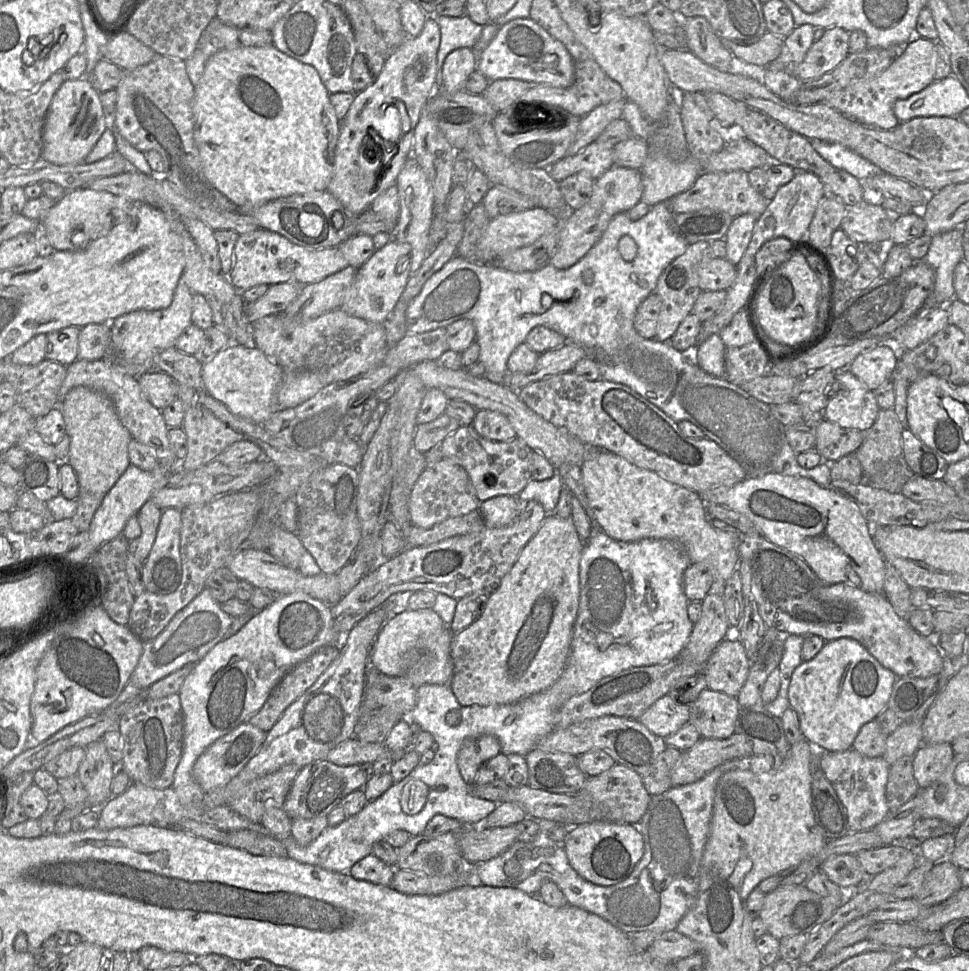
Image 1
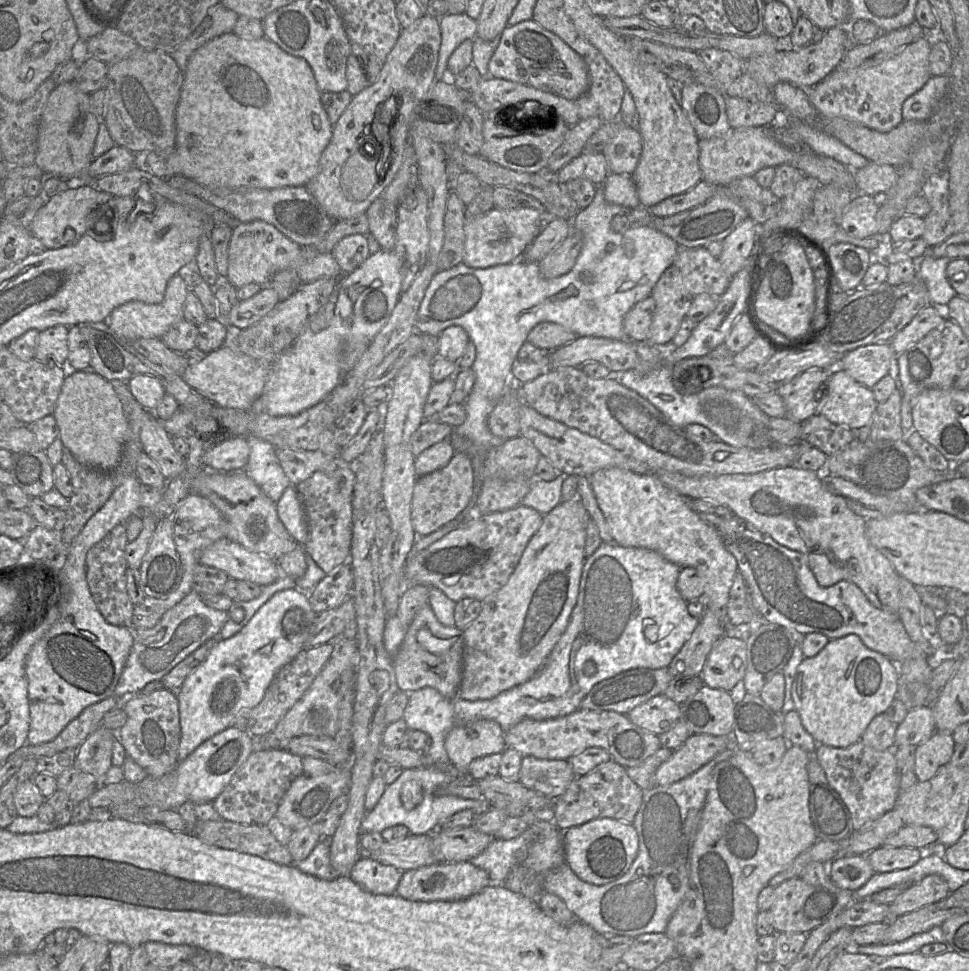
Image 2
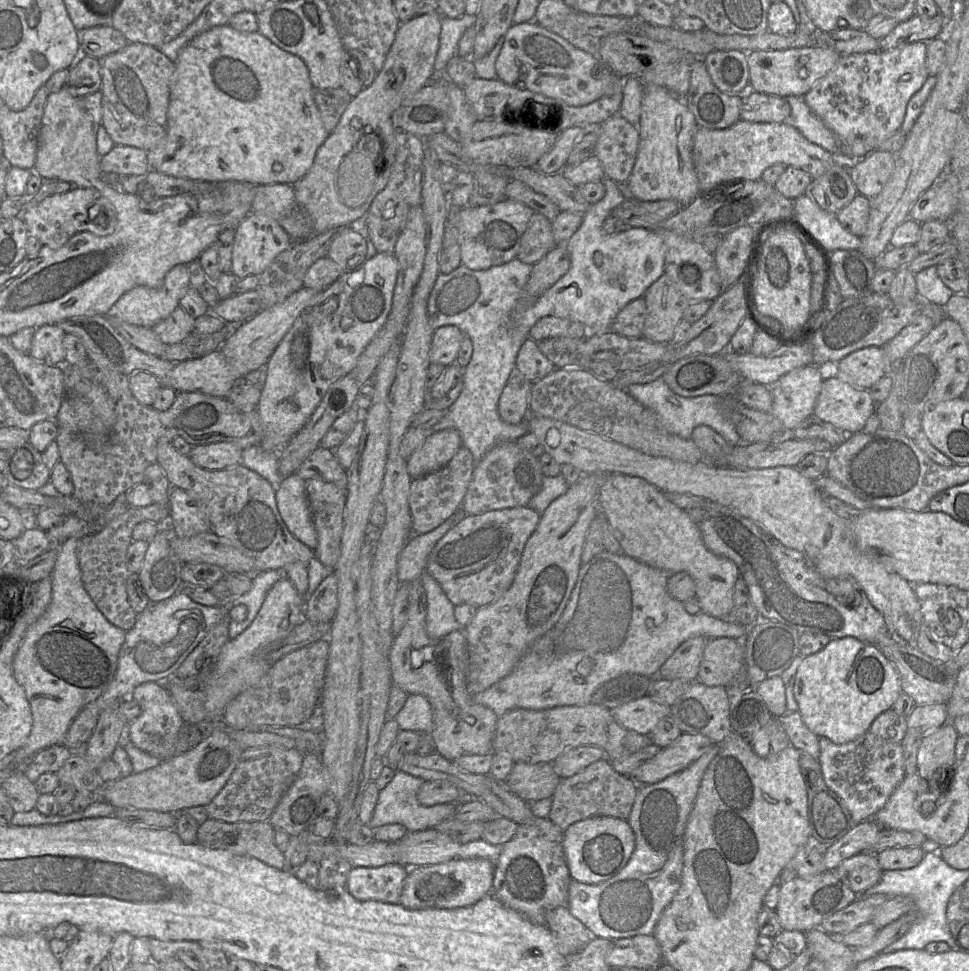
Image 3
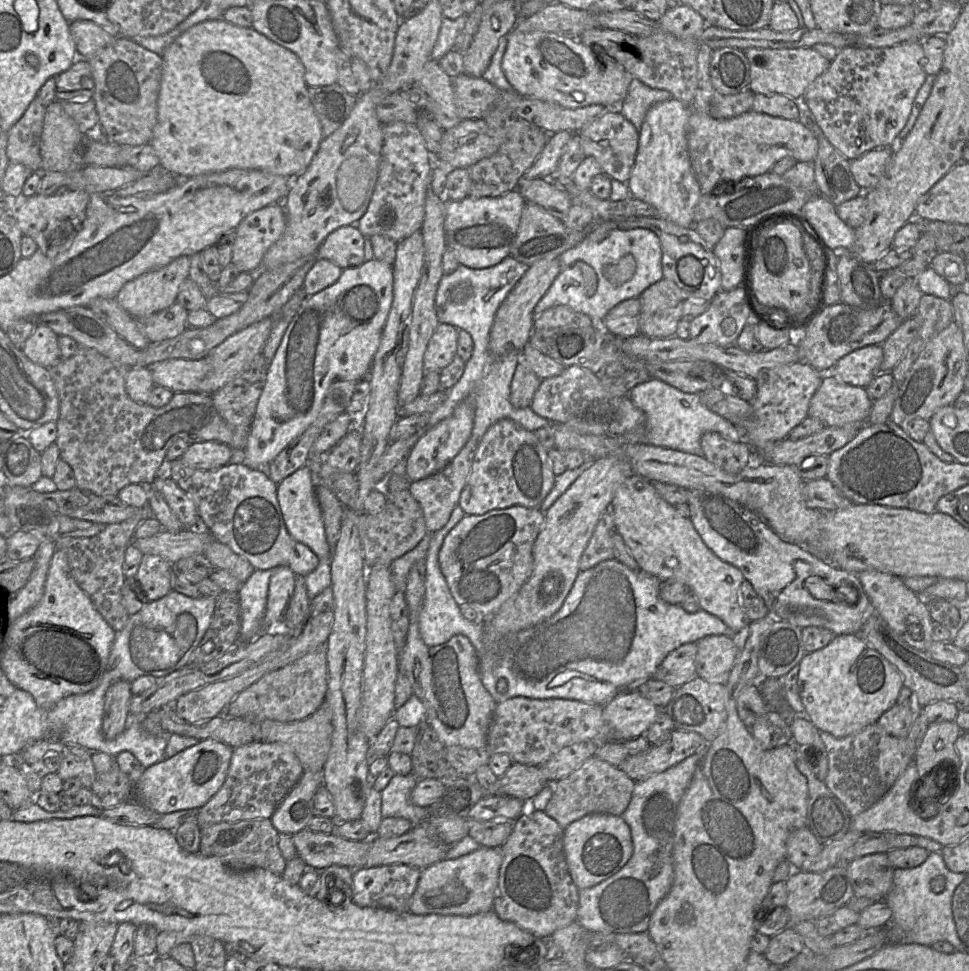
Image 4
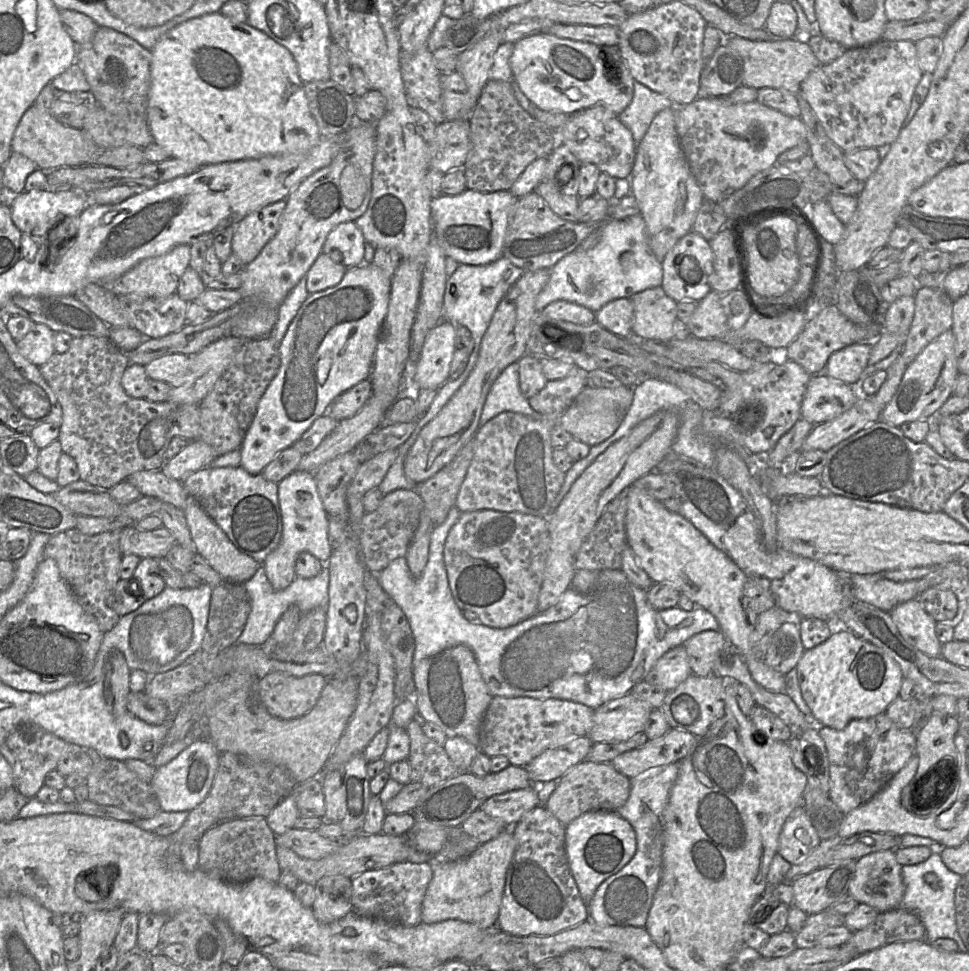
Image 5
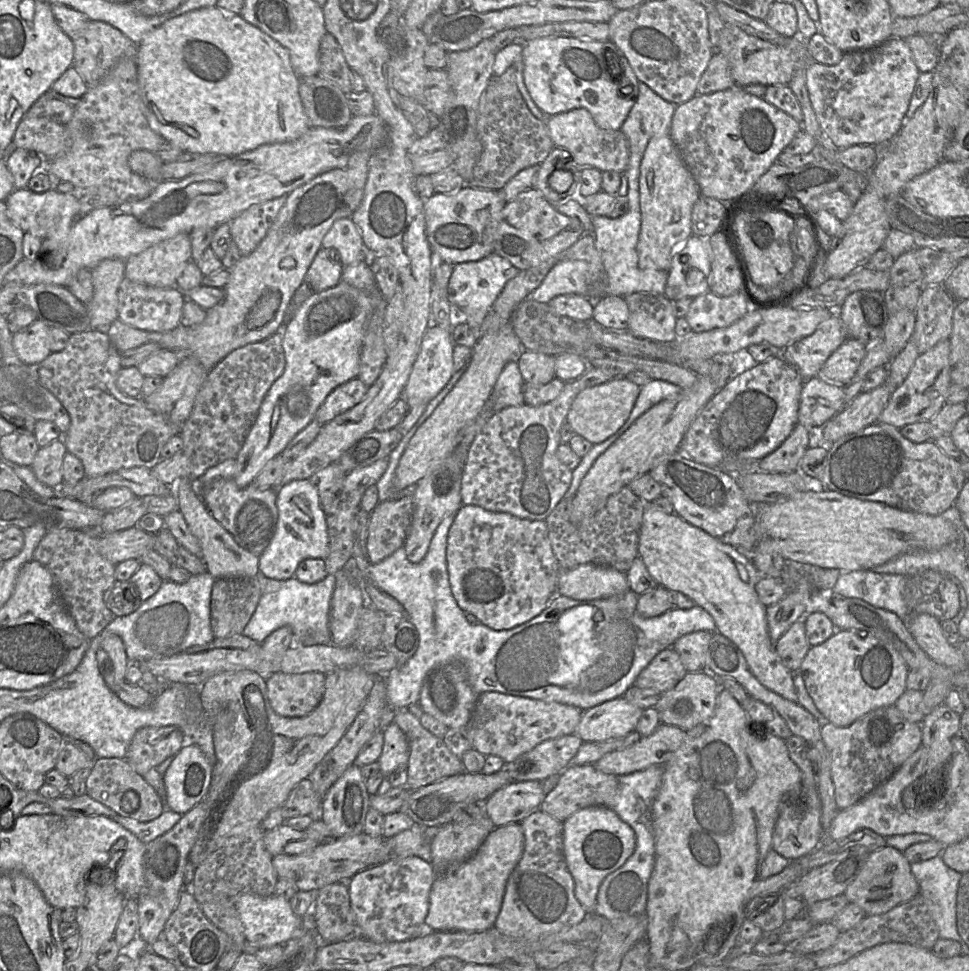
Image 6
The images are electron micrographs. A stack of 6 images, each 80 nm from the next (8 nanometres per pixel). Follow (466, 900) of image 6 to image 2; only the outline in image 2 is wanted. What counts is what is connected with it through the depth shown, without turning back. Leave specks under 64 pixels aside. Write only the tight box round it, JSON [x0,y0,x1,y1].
[396,862,490,901]

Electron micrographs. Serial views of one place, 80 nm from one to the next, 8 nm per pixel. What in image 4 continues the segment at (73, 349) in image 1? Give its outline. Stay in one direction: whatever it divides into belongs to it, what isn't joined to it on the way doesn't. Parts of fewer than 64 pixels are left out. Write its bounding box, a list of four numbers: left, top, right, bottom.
[21,324,62,368]

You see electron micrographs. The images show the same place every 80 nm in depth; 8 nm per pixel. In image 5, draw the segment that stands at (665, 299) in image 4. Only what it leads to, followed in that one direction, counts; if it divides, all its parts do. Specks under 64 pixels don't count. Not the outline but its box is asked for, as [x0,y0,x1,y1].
[629,286,678,342]

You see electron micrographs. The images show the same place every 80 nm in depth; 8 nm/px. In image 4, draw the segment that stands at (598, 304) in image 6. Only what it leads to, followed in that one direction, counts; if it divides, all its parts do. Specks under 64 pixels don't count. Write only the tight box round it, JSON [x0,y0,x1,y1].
[600,298,641,338]

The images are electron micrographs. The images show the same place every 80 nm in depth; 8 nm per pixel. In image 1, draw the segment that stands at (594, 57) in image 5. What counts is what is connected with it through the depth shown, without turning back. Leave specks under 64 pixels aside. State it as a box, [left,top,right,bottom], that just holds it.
[477,17,574,88]

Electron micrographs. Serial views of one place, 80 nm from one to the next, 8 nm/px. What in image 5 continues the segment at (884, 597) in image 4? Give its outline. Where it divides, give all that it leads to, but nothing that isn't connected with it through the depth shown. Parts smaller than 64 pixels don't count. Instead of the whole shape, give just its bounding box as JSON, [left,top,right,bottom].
[889,598,941,657]

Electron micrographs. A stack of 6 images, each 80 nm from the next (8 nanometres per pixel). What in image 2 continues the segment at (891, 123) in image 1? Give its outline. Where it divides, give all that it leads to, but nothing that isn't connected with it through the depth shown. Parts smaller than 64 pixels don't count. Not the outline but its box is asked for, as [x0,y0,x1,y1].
[808,35,931,132]

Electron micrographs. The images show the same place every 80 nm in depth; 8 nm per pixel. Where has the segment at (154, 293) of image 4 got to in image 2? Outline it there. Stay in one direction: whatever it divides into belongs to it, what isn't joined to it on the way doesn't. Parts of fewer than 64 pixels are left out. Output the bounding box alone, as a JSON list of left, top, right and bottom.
[108,273,188,342]

